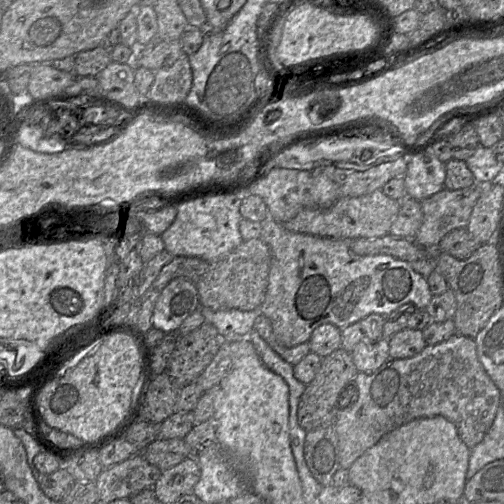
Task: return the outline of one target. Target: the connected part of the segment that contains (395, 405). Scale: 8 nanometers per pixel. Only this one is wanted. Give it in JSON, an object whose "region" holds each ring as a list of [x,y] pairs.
{"region":[[[455,333],[449,339],[437,343],[435,345],[426,345],[425,348],[417,355],[406,358],[406,359],[388,359],[380,368],[371,374],[358,372],[353,381],[354,385],[351,386],[353,390],[353,397],[348,403],[341,405],[342,400],[340,399],[340,406],[338,405],[337,398],[337,416],[334,421],[334,427],[339,440],[339,452],[340,452],[340,467],[349,469],[356,459],[358,459],[366,450],[374,446],[385,434],[395,430],[396,428],[407,424],[415,419],[428,418],[434,416],[443,416],[450,422],[452,422],[456,428],[461,440],[472,449],[478,443],[482,441],[487,431],[490,429],[495,419],[497,409],[501,405],[502,392],[498,389],[495,383],[491,380],[483,365],[479,361],[476,343],[473,338],[463,336]]]}

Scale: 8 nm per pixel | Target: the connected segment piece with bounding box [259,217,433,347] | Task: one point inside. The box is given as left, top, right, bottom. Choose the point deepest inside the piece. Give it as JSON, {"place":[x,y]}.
{"place":[312,280]}

